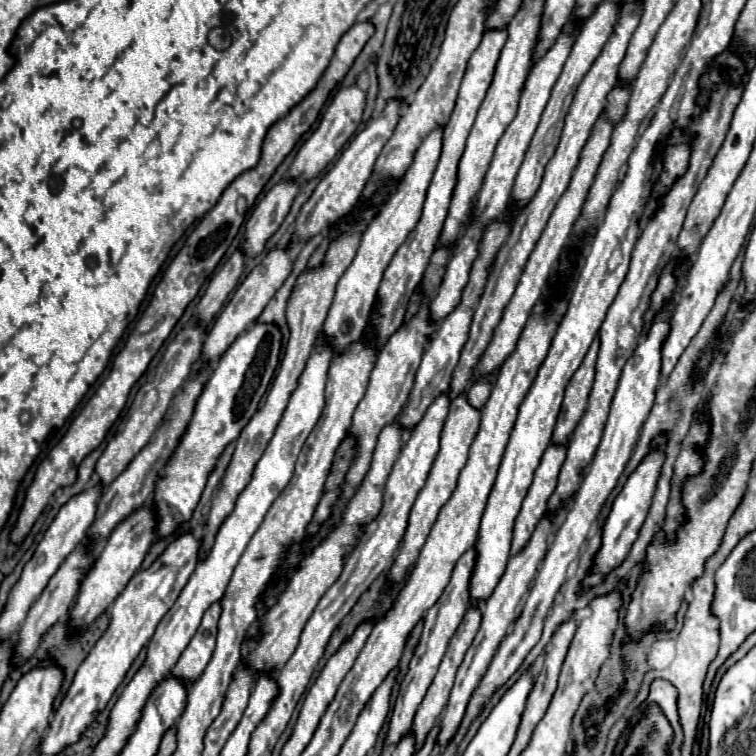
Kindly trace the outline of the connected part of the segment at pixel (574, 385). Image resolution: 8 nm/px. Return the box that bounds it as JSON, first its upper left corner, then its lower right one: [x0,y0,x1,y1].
[553,339,599,443]

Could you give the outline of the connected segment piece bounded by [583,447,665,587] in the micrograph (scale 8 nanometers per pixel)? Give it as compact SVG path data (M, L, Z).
M653 447L653 451L641 461L641 465L631 473L631 477L627 479L623 491L617 495L615 503L613 503L613 509L605 521L605 527L603 527L603 545L599 549L599 553L595 555L595 563L593 563L593 573L583 581L585 587L591 587L591 585L597 585L601 583L601 579L611 571L615 569L621 561L625 561L633 541L637 539L637 533L647 517L647 511L651 507L651 497L653 497L653 491L655 491L655 485L657 485L657 479L659 479L659 471L661 471L661 465L663 465L663 447Z

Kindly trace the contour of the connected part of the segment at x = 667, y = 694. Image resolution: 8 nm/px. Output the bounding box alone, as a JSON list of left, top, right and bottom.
[647,679,681,737]

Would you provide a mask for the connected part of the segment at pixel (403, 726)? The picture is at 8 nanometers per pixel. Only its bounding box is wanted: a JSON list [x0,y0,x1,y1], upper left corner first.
[385,547,473,743]

